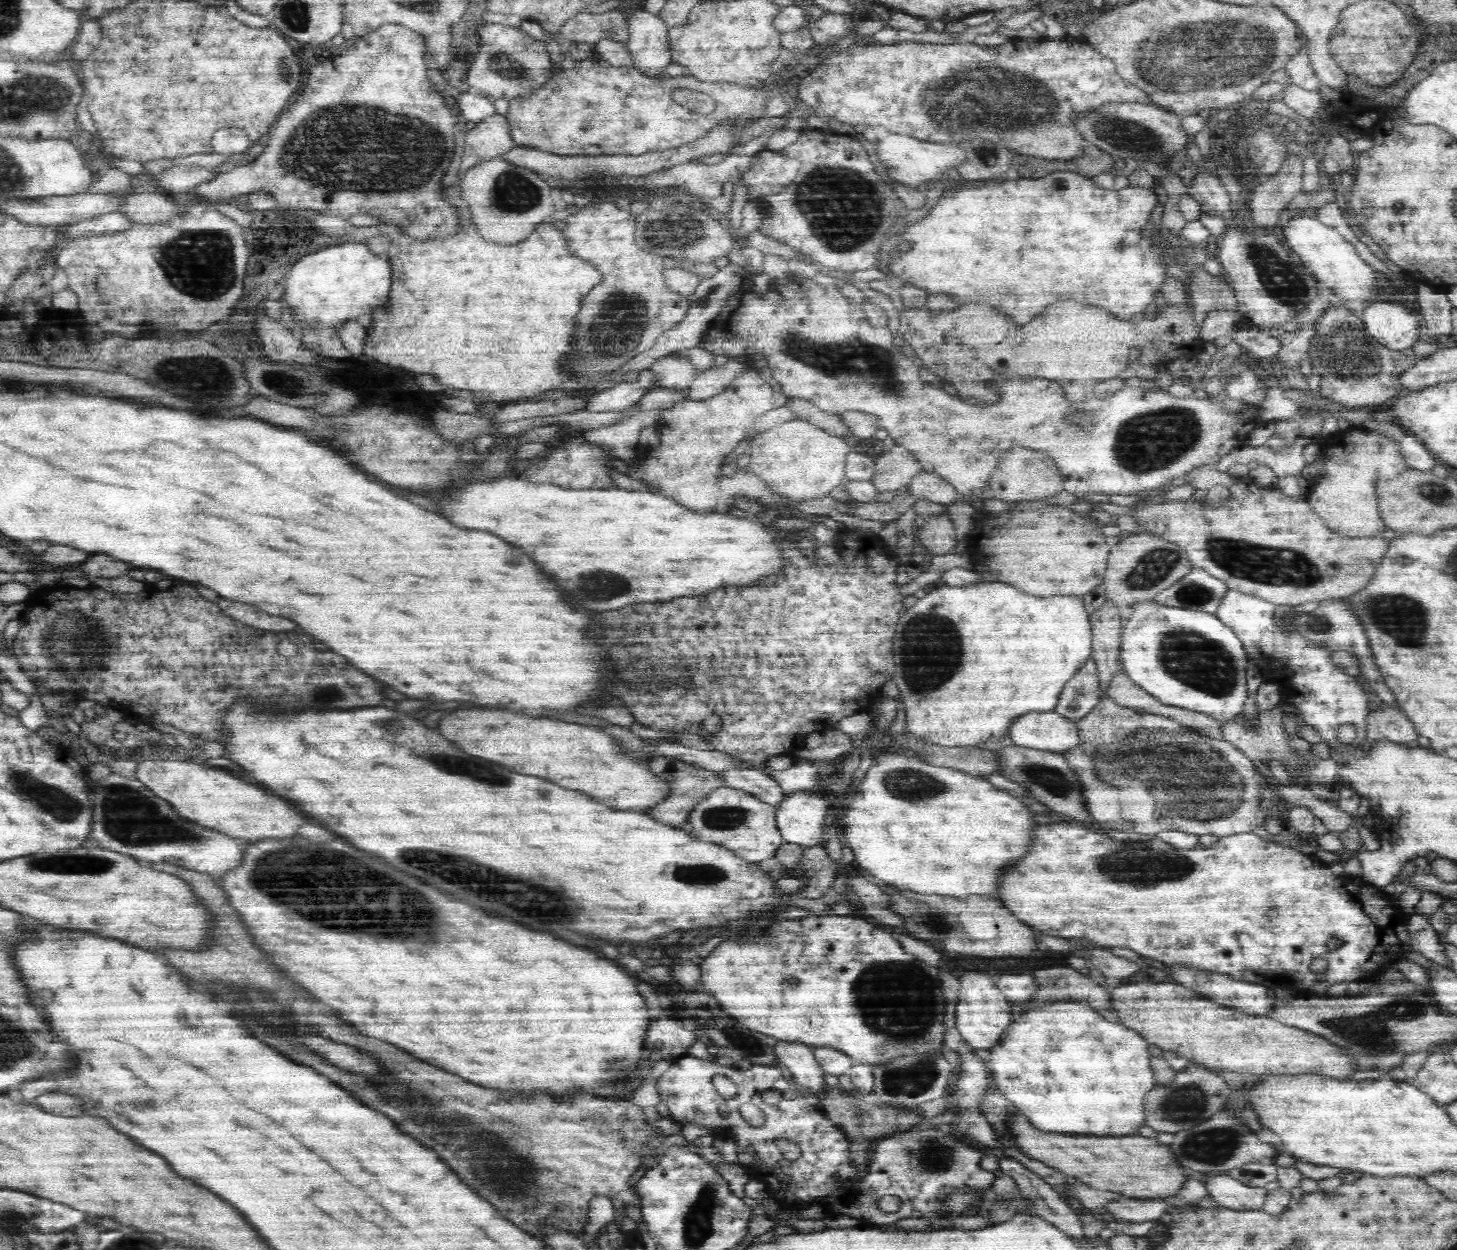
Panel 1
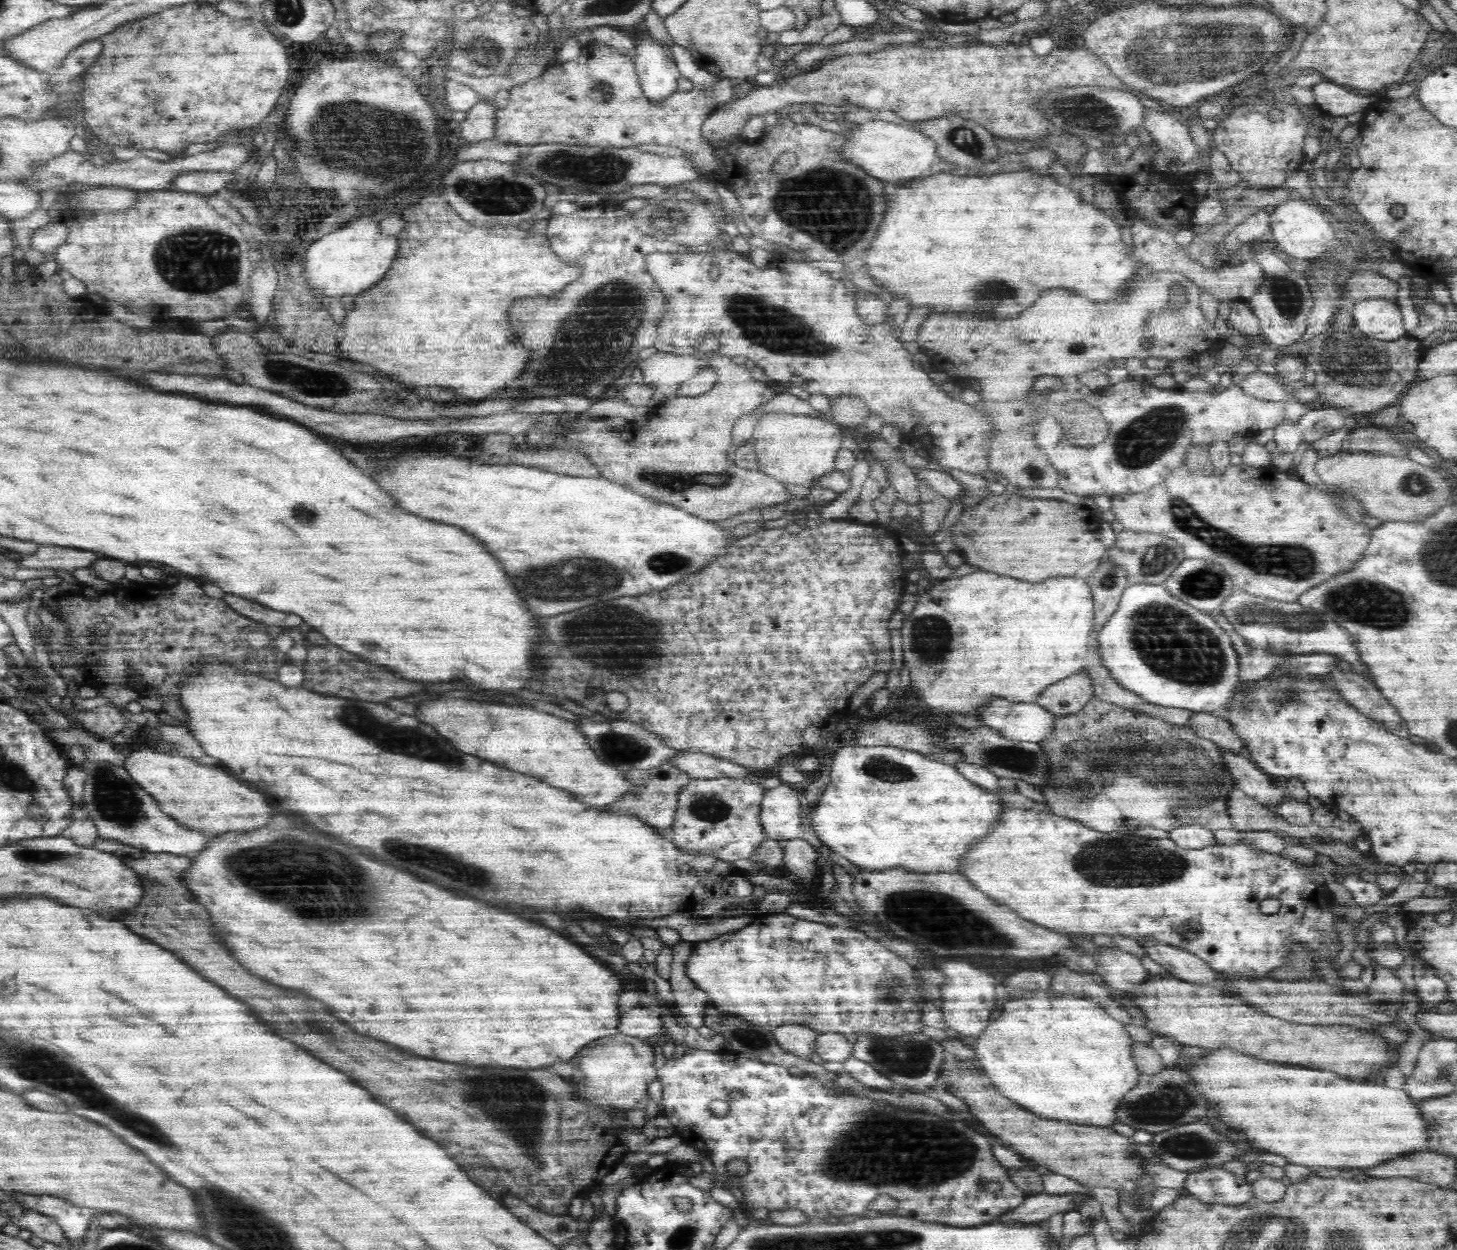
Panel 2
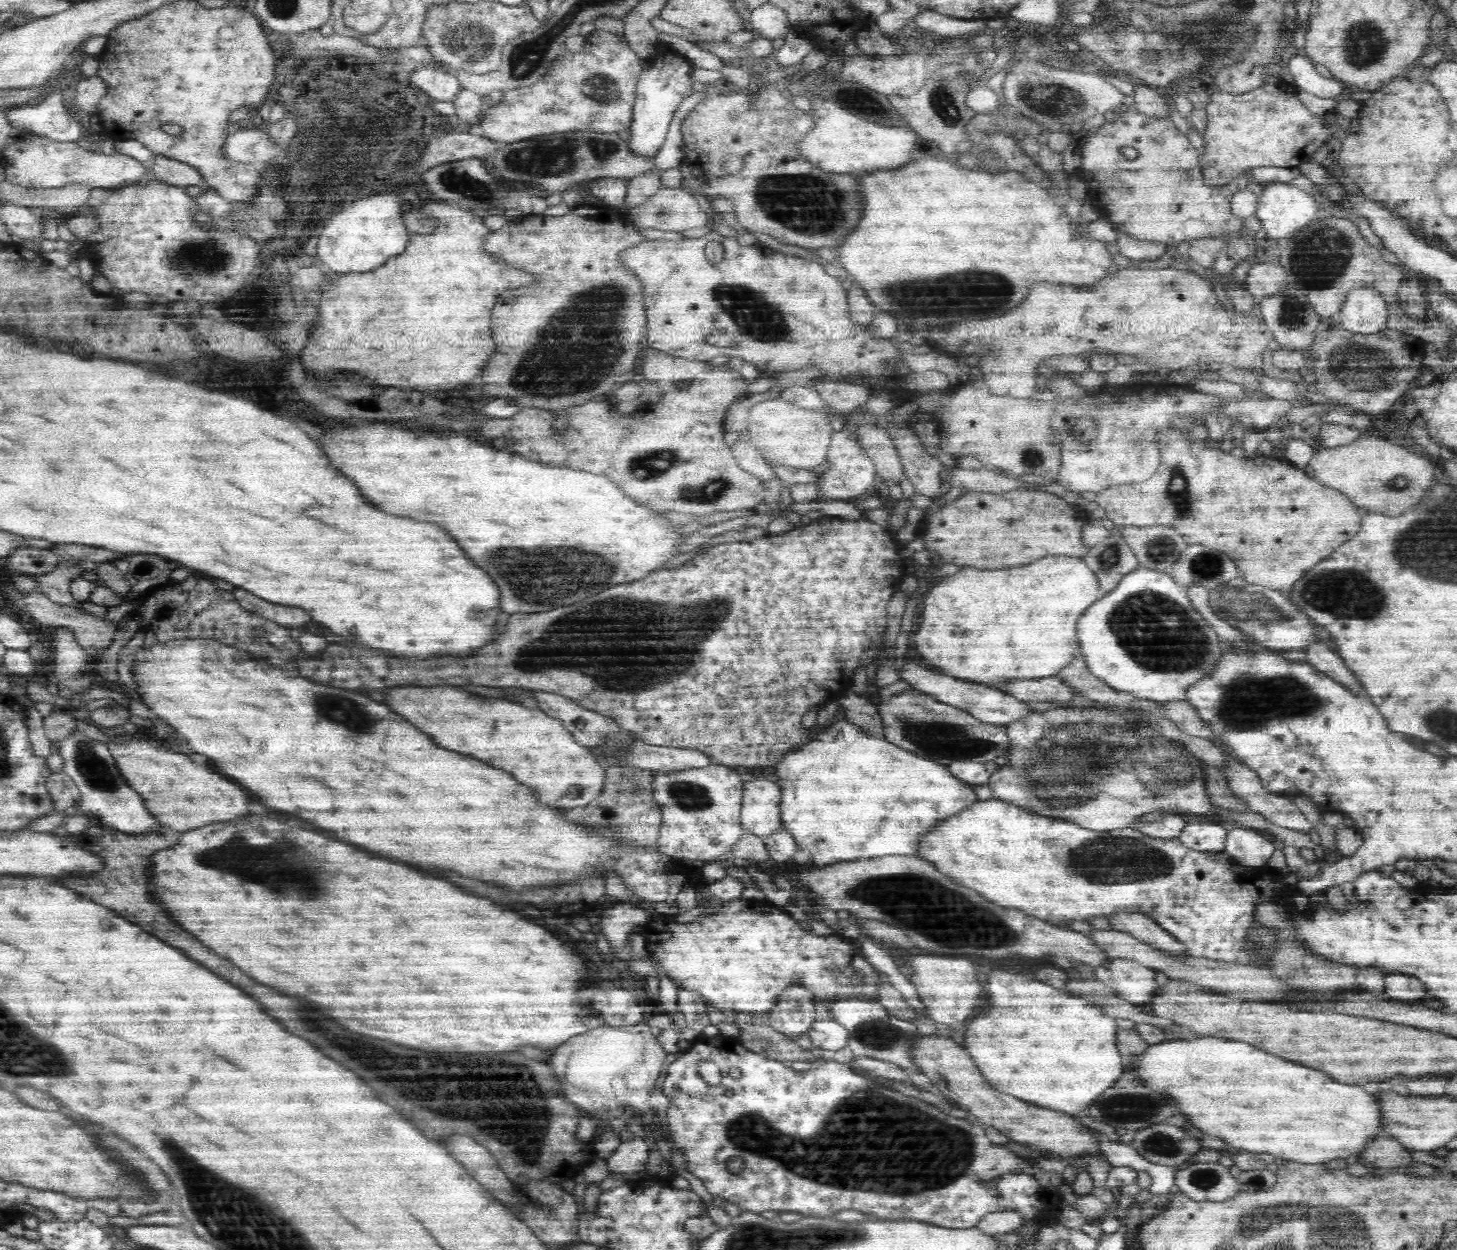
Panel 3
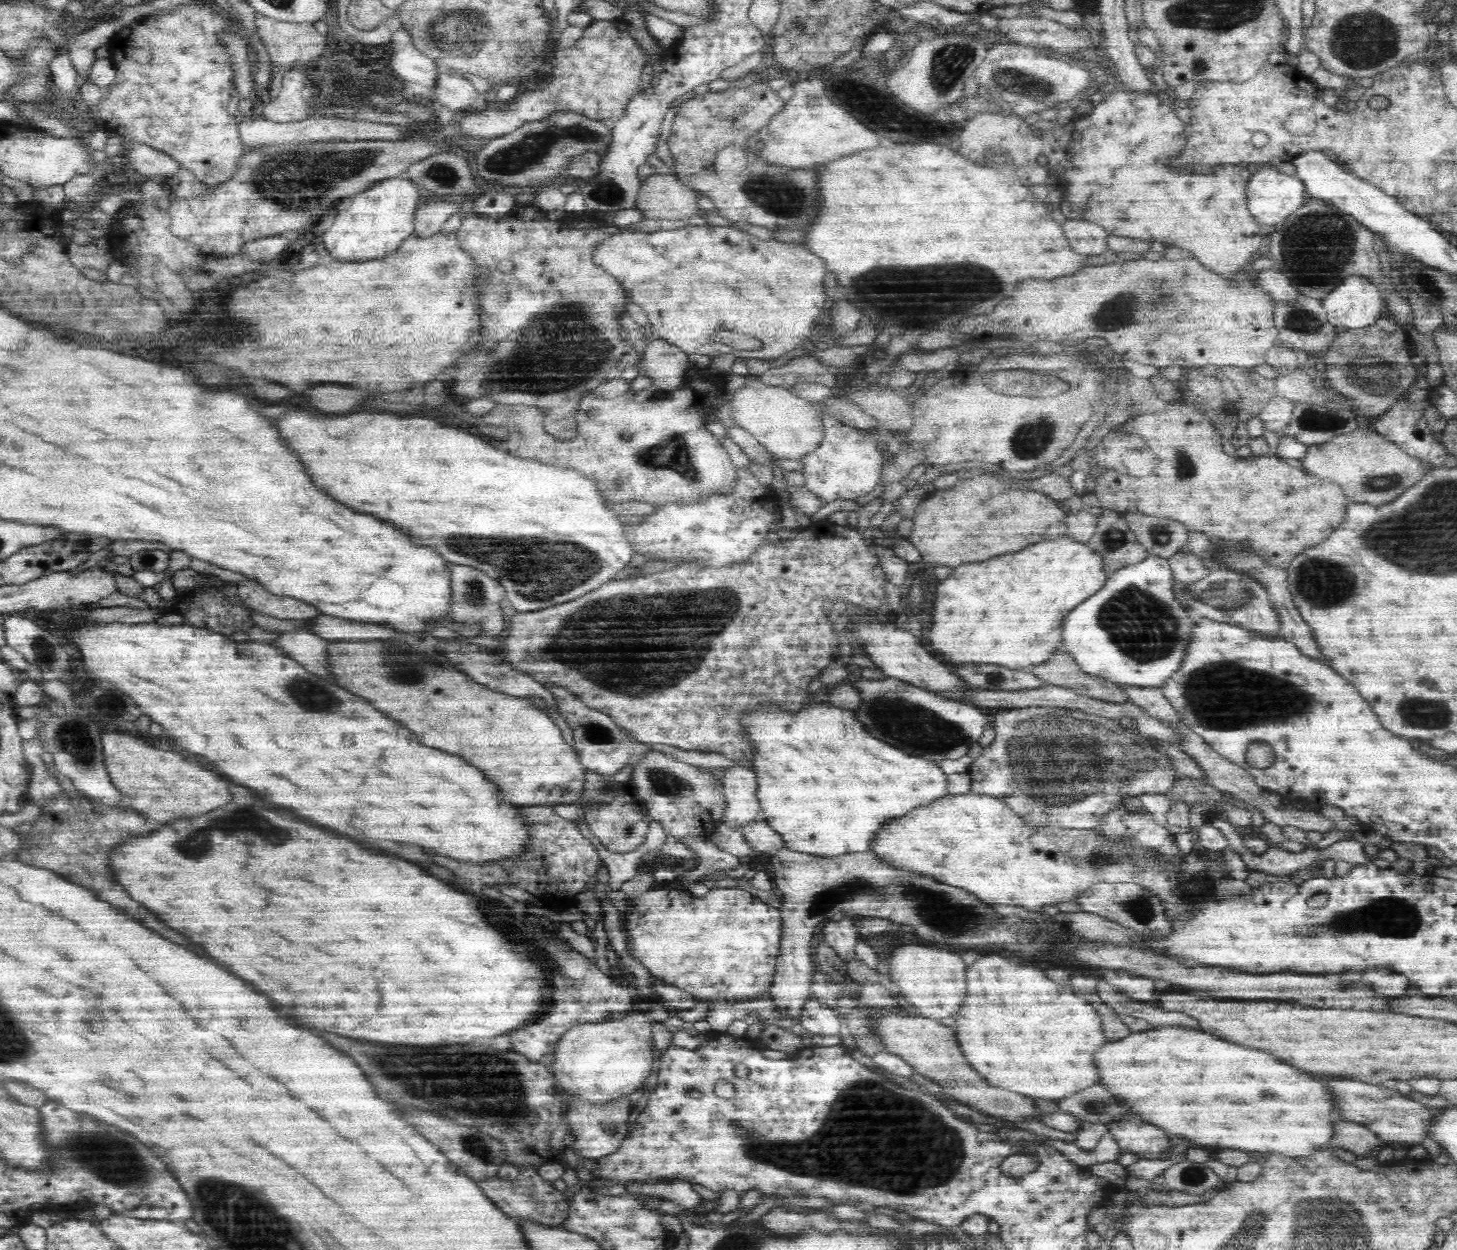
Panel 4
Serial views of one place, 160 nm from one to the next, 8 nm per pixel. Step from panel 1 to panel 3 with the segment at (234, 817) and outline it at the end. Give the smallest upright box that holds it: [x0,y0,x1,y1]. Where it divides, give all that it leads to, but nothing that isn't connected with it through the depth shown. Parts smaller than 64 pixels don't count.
[106,740,248,830]

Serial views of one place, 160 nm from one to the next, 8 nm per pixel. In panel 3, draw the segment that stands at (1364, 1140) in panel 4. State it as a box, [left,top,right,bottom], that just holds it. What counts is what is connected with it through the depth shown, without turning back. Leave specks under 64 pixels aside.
[1360,1134,1411,1169]

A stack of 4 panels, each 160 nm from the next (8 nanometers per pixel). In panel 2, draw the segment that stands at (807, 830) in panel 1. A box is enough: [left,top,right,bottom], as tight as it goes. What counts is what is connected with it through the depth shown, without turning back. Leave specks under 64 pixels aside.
[758,782,800,842]

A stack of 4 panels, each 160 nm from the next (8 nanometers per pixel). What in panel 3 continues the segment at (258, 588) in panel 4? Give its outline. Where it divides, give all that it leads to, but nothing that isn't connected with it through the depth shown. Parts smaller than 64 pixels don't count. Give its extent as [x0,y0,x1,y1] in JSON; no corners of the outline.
[233,588,310,628]

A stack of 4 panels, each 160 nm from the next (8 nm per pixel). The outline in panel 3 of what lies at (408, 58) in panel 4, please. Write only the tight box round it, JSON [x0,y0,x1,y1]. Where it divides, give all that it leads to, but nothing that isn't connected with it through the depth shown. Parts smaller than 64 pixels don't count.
[410,62,461,101]

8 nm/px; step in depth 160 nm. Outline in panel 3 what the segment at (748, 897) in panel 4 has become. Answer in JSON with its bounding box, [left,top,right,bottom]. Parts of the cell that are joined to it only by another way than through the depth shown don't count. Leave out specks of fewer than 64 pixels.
[641,894,878,1012]

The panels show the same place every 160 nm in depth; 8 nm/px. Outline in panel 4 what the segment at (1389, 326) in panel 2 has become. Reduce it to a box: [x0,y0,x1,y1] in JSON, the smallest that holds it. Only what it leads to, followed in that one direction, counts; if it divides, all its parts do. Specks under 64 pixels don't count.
[1319,274,1383,329]

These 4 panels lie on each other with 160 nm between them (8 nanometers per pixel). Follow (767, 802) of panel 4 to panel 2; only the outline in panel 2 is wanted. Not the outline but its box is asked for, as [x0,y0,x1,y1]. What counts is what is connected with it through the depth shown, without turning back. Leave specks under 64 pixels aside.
[808,743,1003,872]

